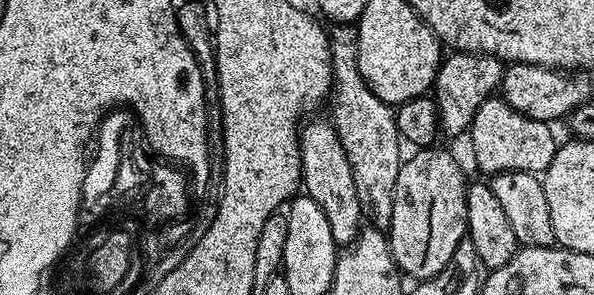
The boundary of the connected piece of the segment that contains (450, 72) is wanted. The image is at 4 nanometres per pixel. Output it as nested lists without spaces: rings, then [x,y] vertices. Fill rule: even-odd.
[[[454,52],[443,57],[442,66],[432,87],[432,97],[438,105],[438,121],[443,135],[465,135],[469,131],[476,116],[476,108],[480,108],[480,104],[484,104],[484,100],[501,87],[503,69],[502,59],[487,54]]]

